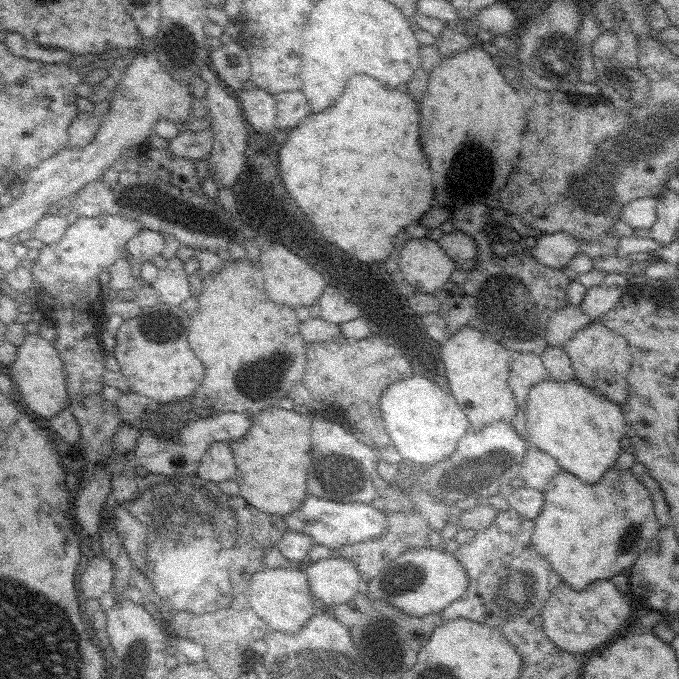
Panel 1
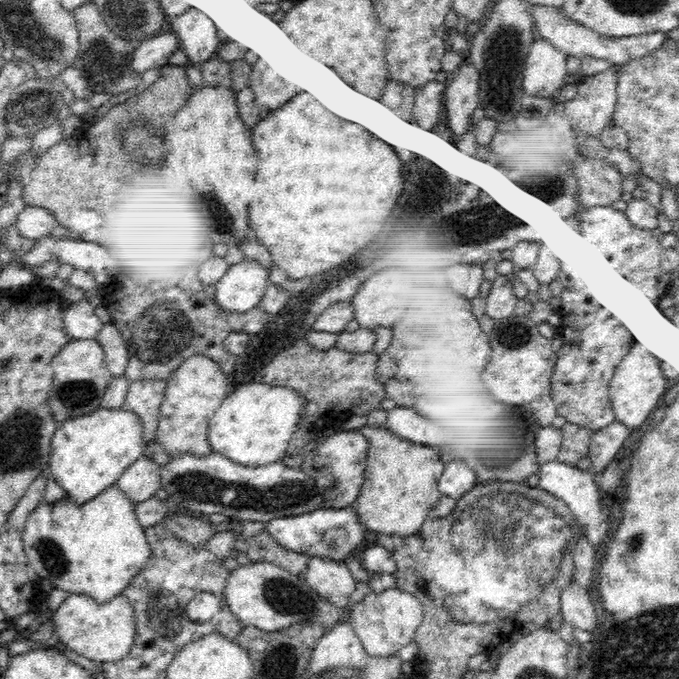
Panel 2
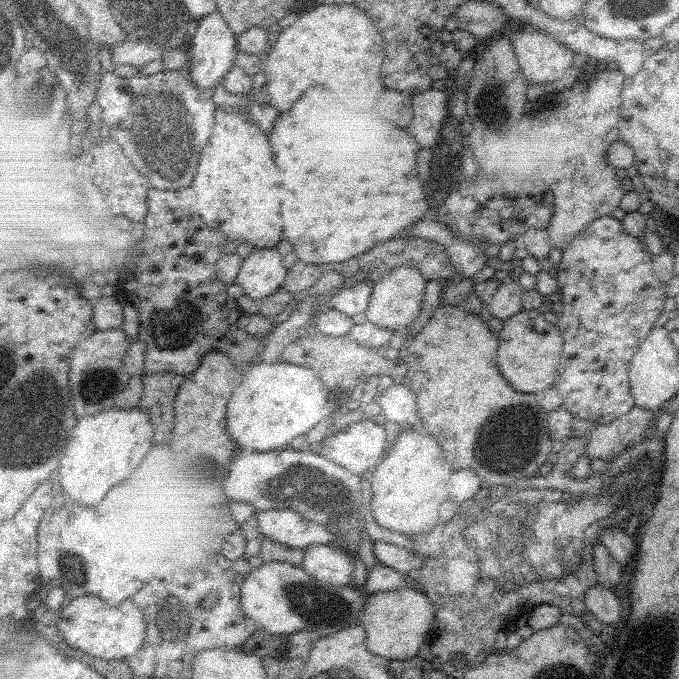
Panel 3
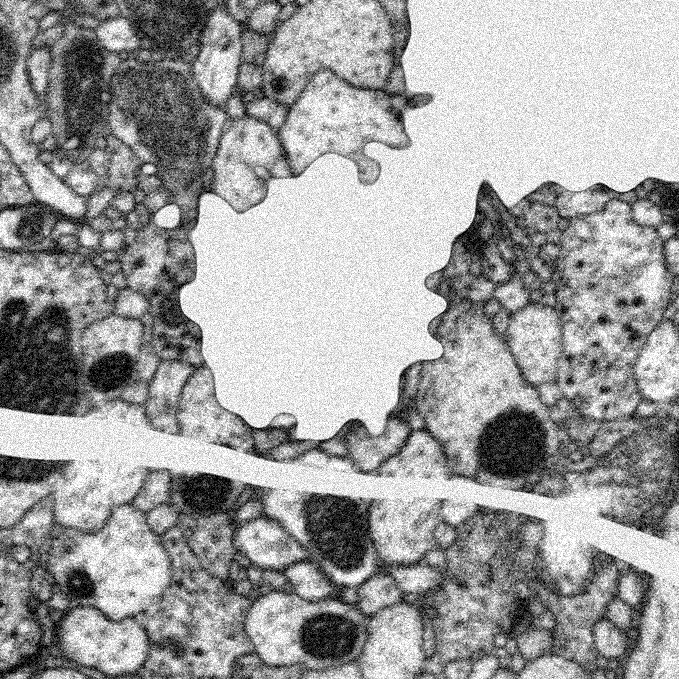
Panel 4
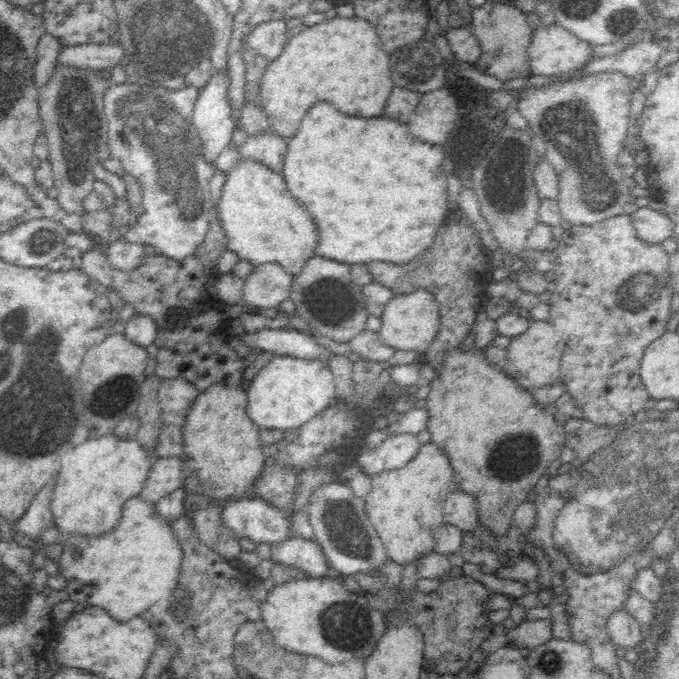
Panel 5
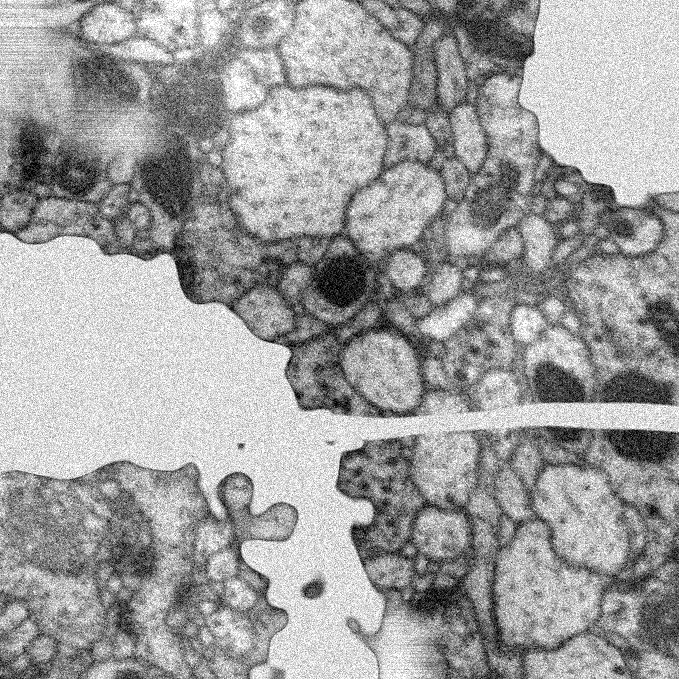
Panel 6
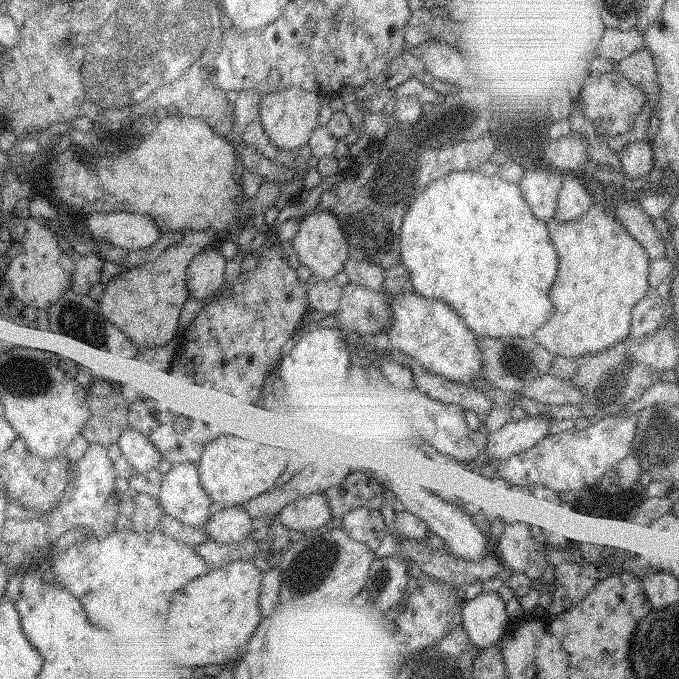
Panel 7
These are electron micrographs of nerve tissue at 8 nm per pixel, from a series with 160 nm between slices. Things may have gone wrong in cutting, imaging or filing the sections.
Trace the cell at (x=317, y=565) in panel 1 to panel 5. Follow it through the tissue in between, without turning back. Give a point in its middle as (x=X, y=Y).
(x=301, y=553)

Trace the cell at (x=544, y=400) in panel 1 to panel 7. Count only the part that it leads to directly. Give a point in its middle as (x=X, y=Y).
(x=218, y=612)

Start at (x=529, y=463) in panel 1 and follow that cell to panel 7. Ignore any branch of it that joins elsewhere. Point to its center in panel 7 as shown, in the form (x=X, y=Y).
(x=231, y=524)

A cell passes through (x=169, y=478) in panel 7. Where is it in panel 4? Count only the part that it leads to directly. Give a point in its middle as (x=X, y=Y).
(x=264, y=543)

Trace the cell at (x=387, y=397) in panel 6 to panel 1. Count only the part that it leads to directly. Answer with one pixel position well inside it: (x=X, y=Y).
(x=424, y=423)

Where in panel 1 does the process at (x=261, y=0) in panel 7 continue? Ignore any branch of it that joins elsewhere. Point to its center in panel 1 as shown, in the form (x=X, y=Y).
(x=38, y=370)

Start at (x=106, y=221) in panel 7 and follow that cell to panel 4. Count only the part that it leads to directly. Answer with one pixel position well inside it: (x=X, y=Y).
(x=457, y=507)

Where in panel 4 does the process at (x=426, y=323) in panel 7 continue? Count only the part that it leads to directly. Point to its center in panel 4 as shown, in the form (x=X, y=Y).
(x=251, y=186)

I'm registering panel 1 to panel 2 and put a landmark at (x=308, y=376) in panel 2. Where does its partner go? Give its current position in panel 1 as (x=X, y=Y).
(x=360, y=363)

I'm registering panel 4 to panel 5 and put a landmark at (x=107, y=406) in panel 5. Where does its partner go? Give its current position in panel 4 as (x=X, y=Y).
(x=112, y=386)

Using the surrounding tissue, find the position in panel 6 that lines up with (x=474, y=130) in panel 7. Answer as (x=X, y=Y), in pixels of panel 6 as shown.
(x=178, y=150)

